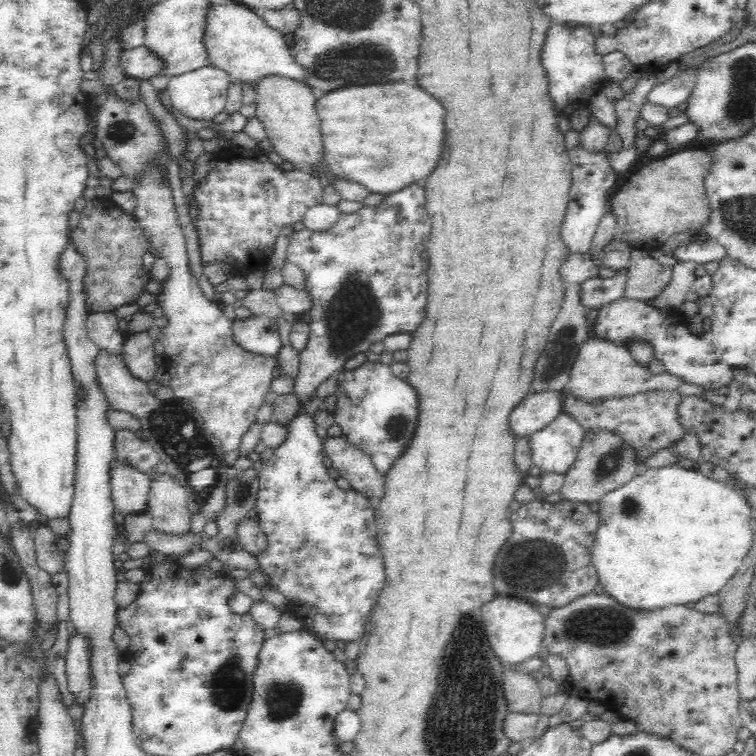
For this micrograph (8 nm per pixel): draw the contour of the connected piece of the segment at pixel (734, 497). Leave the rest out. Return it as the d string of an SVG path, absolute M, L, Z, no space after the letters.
M674 464L644 467L622 486L603 494L594 506L599 518L591 562L603 590L630 607L696 602L719 588L738 570L755 542L752 510L744 492L695 469Z

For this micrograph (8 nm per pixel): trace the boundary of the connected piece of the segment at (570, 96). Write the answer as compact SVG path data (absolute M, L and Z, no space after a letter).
M549 24L540 50L539 64L547 80L547 98L558 120L569 119L575 112L587 108L590 98L601 92L610 79L603 69L603 58L594 55L594 39L586 25Z

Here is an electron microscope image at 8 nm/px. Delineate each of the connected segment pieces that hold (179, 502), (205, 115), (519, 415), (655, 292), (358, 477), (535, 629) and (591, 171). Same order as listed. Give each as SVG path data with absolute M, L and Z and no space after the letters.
M164 474L151 479L148 510L152 527L178 539L191 533L192 513L187 507L185 486Z
M211 65L170 78L167 95L182 116L192 120L212 120L225 110L229 74Z
M529 393L508 413L506 429L514 439L527 438L542 430L560 412L560 393Z
M633 247L629 253L628 282L624 296L637 299L654 299L672 282L674 265L658 262L650 257L648 249Z
M327 437L323 440L324 454L332 460L332 467L338 469L342 478L374 506L386 496L386 476L374 469L369 456L342 438Z
M512 595L494 596L482 606L482 629L490 642L490 648L498 659L500 667L506 671L509 666L517 665L537 656L543 637L543 616L525 601Z
M579 145L569 150L571 188L568 208L561 228L561 237L572 254L588 252L600 219L606 213L606 194L614 186L617 174L610 170L605 156L606 152L586 154L579 149Z

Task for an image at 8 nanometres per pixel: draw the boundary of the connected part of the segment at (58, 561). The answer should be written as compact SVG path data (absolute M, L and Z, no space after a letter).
M46 525L33 527L30 537L32 537L32 546L34 547L35 563L46 573L58 572L64 563L68 540L54 537L54 533Z

